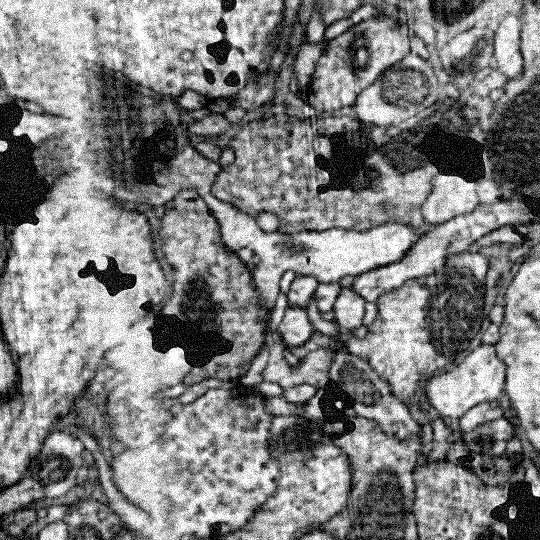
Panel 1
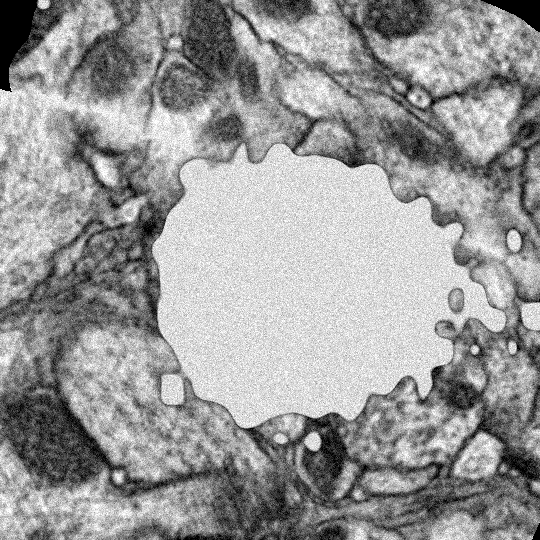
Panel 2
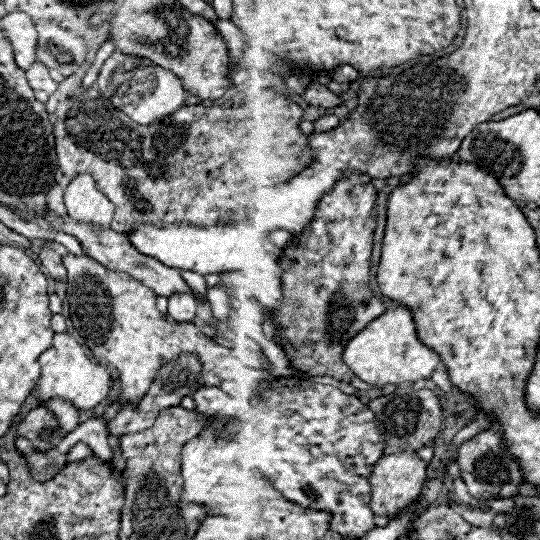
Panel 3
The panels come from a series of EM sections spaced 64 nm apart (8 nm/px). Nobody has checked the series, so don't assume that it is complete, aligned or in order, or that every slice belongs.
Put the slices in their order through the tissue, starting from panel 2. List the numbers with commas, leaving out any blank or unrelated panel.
2, 3, 1

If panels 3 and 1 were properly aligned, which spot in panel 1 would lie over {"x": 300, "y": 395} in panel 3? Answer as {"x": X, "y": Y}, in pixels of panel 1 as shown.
{"x": 237, "y": 405}

